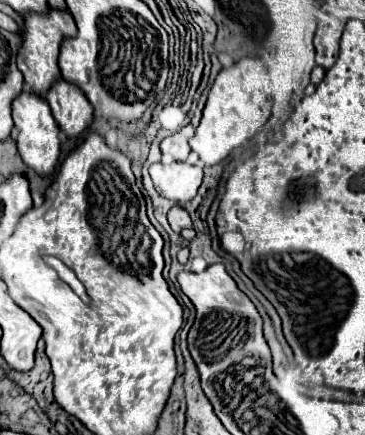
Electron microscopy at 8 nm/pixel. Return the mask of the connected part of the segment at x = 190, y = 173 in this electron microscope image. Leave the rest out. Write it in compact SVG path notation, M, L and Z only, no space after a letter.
M157 162L149 166L149 174L153 178L155 190L163 198L169 198L177 204L195 198L203 180L203 168L191 166L187 162Z

